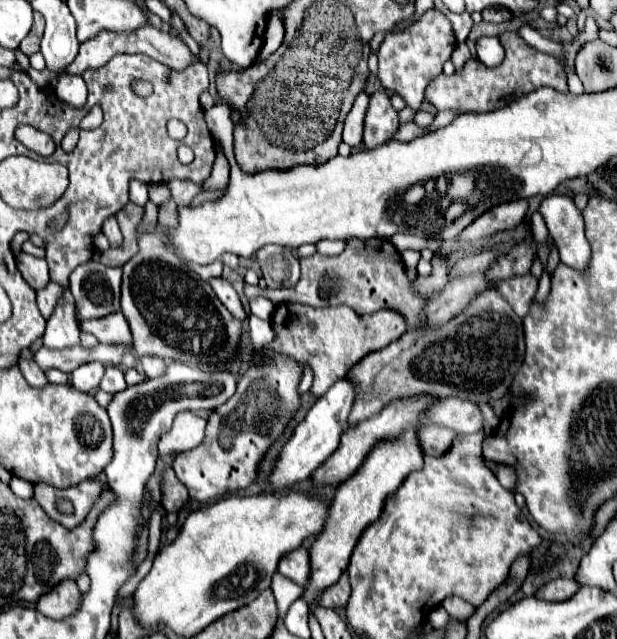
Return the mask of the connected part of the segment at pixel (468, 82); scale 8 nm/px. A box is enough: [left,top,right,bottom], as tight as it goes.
[425,32,567,112]

